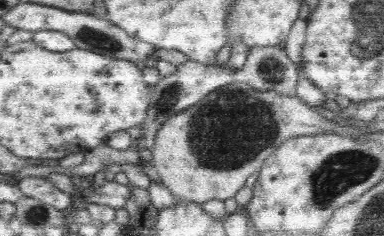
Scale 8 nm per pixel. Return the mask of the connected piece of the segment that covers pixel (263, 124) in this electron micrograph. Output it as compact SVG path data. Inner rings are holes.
M230 83L220 91L210 93L196 105L180 110L180 113L168 119L158 133L154 135L152 159L149 165L161 177L164 187L183 201L203 204L212 199L232 199L244 187L248 177L264 165L264 161L285 141L293 137L302 137L318 133L340 133L348 137L366 137L367 132L336 124L323 117L317 110L306 105L296 96L284 96L274 91L258 91L246 83Z

